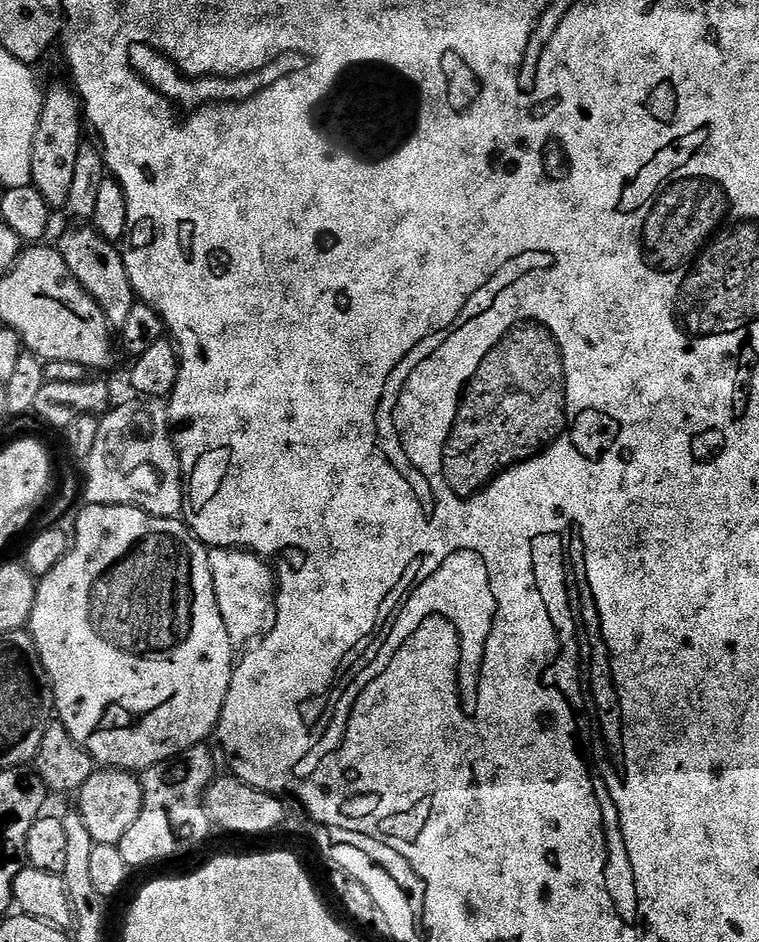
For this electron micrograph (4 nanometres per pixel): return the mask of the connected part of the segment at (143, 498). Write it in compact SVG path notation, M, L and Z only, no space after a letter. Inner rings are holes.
M160 398L131 399L111 407L99 419L92 452L84 461L83 501L87 505L130 505L155 517L179 517L186 503L186 484L172 442L167 403Z

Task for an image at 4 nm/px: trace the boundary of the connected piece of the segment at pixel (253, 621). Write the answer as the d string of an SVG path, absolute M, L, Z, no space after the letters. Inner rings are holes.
M213 548L208 553L208 561L210 562L210 574L214 582L218 610L222 614L222 622L226 622L226 634L230 634L233 645L251 645L265 631L266 621L274 608L276 578L273 565L264 557L257 556L254 552L246 552L243 548Z

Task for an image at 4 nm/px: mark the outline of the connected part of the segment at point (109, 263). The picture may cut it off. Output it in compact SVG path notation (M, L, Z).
M72 226L68 233L58 241L58 247L70 274L78 280L85 290L94 298L94 302L103 310L108 323L118 326L126 322L130 310L138 303L136 292L130 286L126 274L124 253L113 241L102 238L102 234L91 226Z

